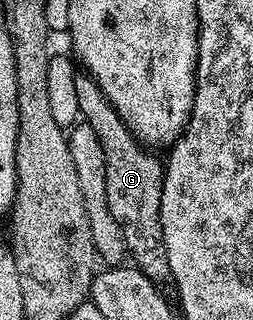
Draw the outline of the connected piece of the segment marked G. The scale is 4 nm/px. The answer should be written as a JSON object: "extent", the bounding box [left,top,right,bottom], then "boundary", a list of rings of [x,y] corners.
{"extent":[74,72,172,288],"boundary":[[[87,72],[77,73],[74,89],[78,95],[80,118],[88,121],[90,129],[96,133],[100,141],[100,150],[104,153],[104,202],[108,205],[108,214],[120,225],[120,234],[124,237],[124,246],[132,253],[131,260],[137,270],[144,273],[150,281],[160,288],[172,282],[170,260],[166,256],[166,240],[162,236],[162,220],[160,219],[160,189],[164,183],[164,166],[155,158],[153,151],[128,131],[128,126],[118,116],[118,112],[106,100],[106,96],[98,88],[98,84]]]}

